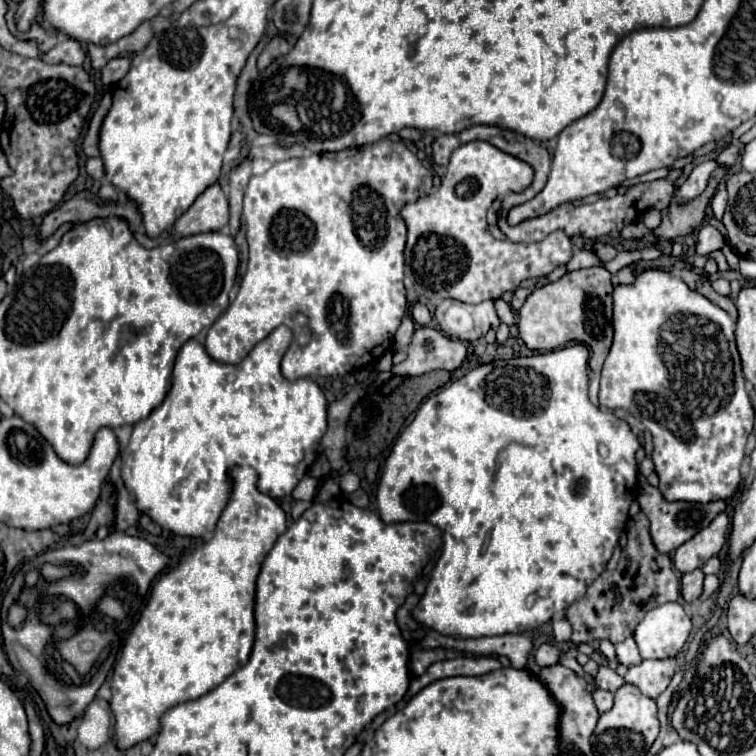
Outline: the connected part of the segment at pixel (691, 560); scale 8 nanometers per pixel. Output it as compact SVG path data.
M722 512L704 530L700 530L694 538L684 542L674 552L676 570L686 574L696 568L702 568L712 556L716 556L722 550L722 546L726 544L726 532L728 532L728 516Z

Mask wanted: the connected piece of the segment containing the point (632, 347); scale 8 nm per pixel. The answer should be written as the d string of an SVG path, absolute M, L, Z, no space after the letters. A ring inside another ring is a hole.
M644 270L642 274L636 276L636 280L628 286L616 286L614 288L614 342L610 348L610 354L604 362L602 368L602 376L600 376L600 404L610 408L610 410L618 410L624 408L630 416L638 418L644 428L652 434L652 460L656 466L656 474L660 478L660 492L666 500L682 500L682 502L712 502L712 500L726 500L730 498L742 480L740 474L740 466L744 462L744 446L746 440L754 428L754 410L750 406L750 398L746 394L744 388L744 374L742 374L742 366L740 366L740 356L736 350L736 342L734 342L734 328L736 322L730 318L728 312L724 312L722 308L718 308L716 304L712 304L708 298L704 298L702 294L690 290L682 278L674 278L664 270Z

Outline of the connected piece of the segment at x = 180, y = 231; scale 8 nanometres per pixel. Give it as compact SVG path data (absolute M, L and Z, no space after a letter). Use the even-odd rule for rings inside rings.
M214 184L206 188L188 208L188 212L174 222L172 238L220 230L226 224L228 224L228 200L224 198L220 184Z

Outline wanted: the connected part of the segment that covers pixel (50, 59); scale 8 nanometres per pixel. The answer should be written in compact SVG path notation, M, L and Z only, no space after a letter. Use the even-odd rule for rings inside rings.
M66 40L66 44L58 44L48 54L42 56L48 64L68 64L68 66L82 66L84 52L76 40Z

